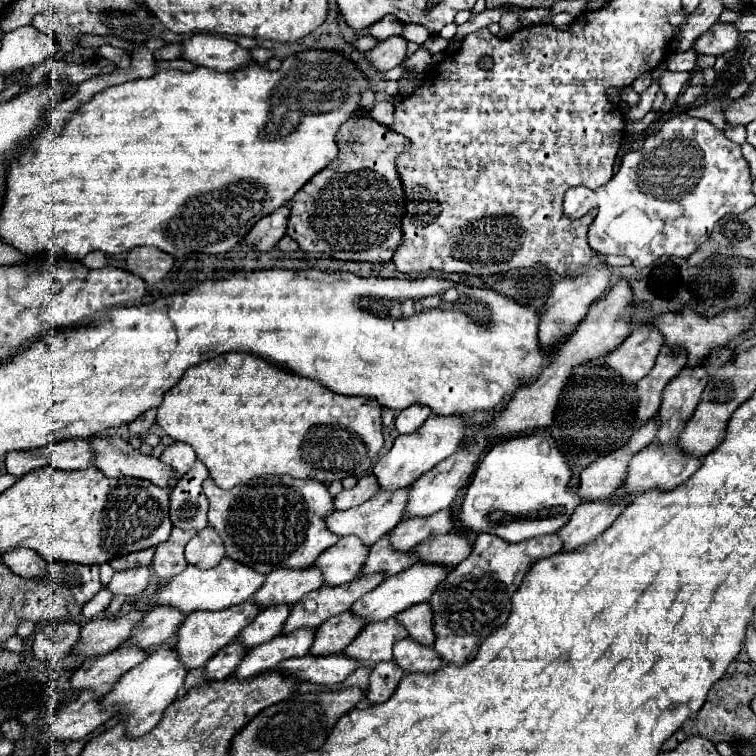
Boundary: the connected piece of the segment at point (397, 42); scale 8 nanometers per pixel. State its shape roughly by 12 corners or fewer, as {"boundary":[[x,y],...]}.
{"boundary":[[390,36],[368,52],[380,72],[398,66],[408,56],[408,40]]}

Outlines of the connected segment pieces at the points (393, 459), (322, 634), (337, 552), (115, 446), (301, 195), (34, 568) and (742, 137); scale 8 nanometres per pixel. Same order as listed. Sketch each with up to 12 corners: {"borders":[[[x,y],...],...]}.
{"borders":[[[430,416],[400,434],[374,466],[380,492],[398,492],[458,450],[458,416]],[[348,612],[326,620],[310,654],[340,654],[366,624]],[[354,536],[326,548],[312,566],[324,586],[356,576],[368,546]],[[96,436],[96,468],[170,488],[176,472],[120,436]],[[372,118],[290,204],[304,252],[388,262],[402,242],[396,158]],[[30,548],[2,554],[20,576],[44,576],[48,562]],[[728,124],[724,128],[732,142],[746,142],[746,128],[740,124]]]}

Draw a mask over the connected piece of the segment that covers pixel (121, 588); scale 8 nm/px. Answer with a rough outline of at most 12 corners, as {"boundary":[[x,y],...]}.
{"boundary":[[148,568],[116,572],[112,594],[138,594],[150,582]]}

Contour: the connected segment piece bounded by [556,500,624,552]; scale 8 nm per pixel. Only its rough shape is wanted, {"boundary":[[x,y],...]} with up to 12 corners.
{"boundary":[[582,502],[556,532],[562,552],[596,540],[622,504]]}

